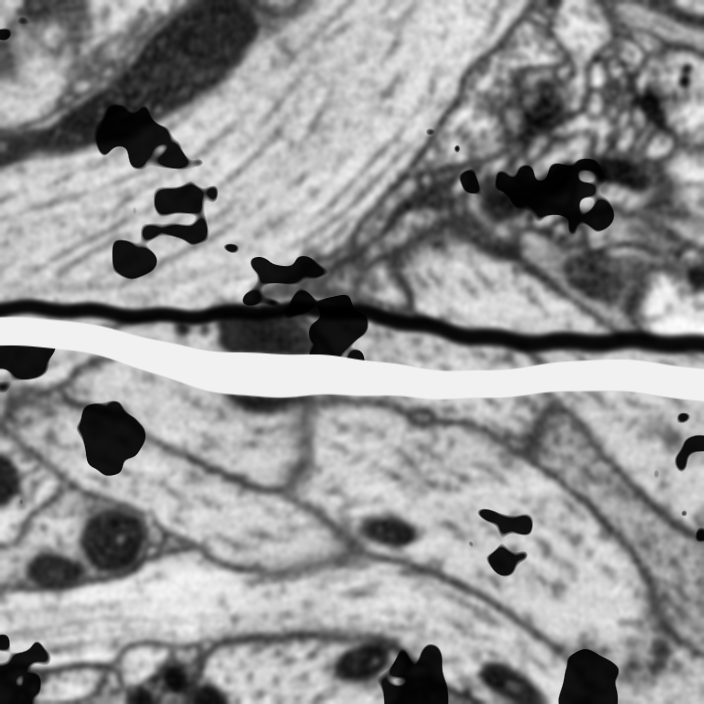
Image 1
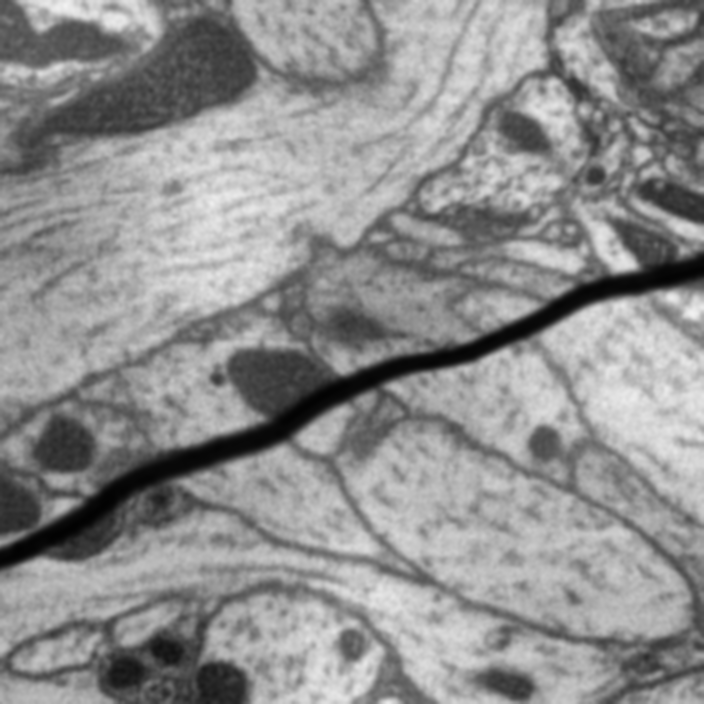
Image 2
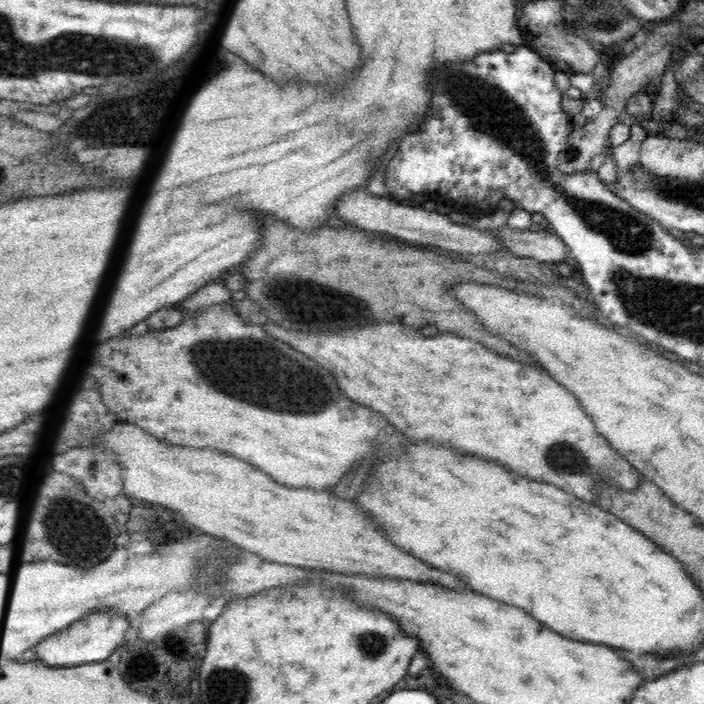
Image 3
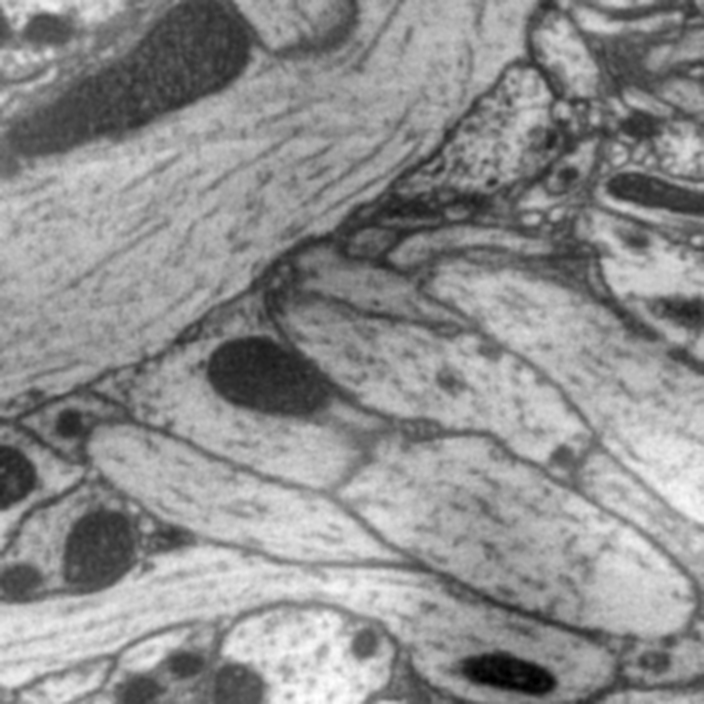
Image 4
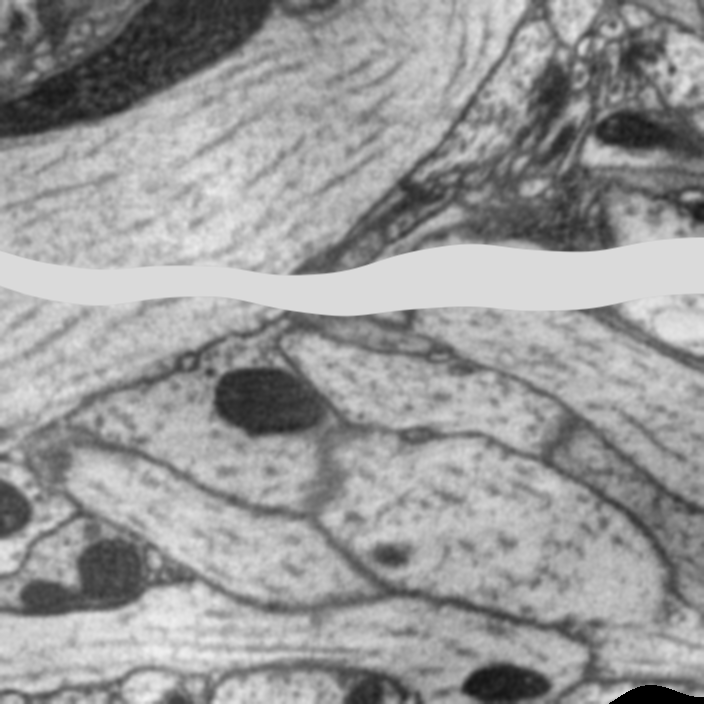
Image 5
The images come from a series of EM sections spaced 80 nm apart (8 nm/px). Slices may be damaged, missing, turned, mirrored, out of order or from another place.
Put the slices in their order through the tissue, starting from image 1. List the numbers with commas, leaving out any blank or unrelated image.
1, 5, 4, 2, 3

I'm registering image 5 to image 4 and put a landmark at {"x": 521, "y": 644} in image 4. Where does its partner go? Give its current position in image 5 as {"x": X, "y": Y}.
{"x": 524, "y": 652}

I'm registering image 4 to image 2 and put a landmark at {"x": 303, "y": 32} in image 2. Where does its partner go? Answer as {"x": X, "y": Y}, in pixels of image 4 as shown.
{"x": 296, "y": 16}

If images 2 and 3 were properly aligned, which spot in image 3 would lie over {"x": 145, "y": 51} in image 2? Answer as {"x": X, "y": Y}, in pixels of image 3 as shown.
{"x": 152, "y": 64}

